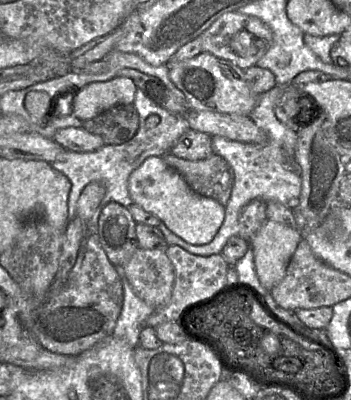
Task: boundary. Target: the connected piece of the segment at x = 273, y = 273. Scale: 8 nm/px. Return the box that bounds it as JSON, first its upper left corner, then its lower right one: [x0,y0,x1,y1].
[249,219,302,290]

